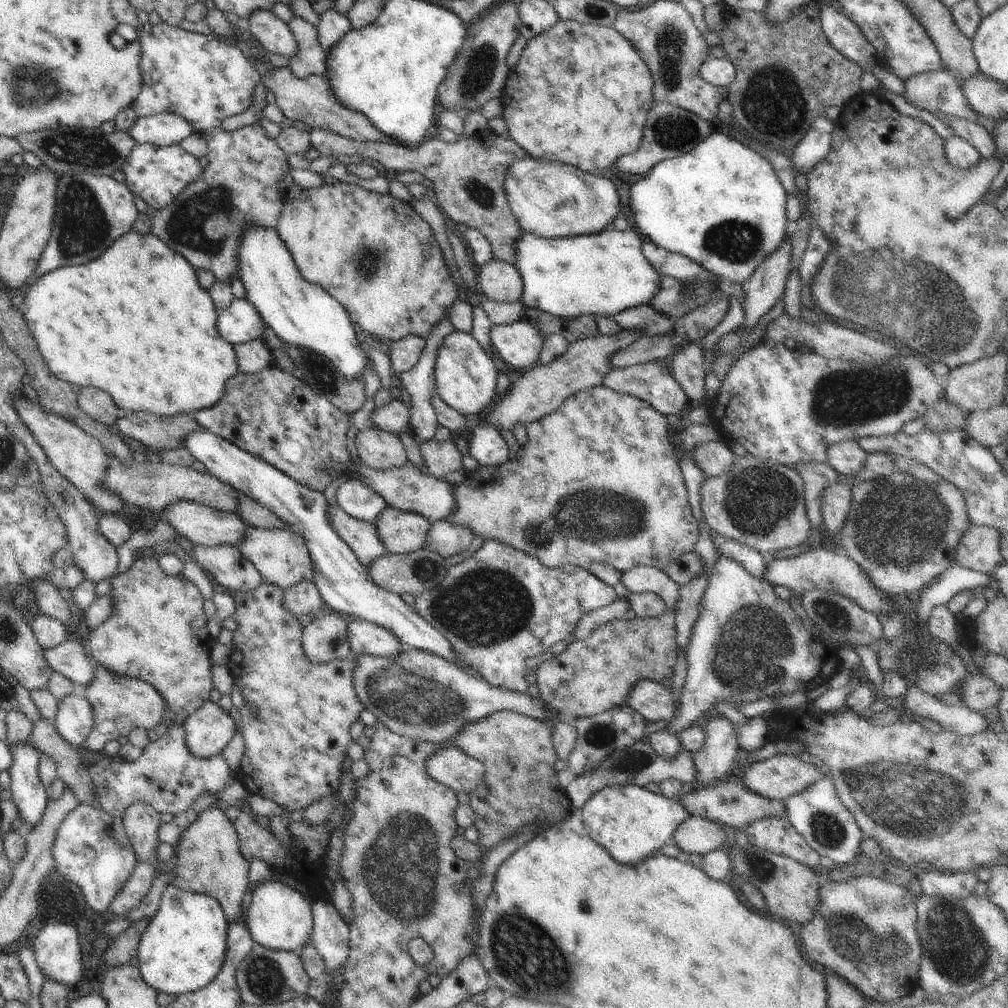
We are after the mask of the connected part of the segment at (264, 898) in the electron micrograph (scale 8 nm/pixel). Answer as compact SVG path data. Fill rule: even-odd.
M272 877L253 892L247 911L249 931L256 943L271 949L295 952L299 957L313 933L313 908L309 898L289 882Z

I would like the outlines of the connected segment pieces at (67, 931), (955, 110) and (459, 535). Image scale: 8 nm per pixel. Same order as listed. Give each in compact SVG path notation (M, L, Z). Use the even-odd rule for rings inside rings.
M74 924L44 926L40 934L34 938L34 950L36 962L46 977L74 986L82 976L82 948L80 948L80 936Z
M938 69L911 76L905 82L905 98L918 108L931 112L942 120L946 115L979 122L970 106L962 84L950 70Z
M446 519L431 523L423 548L437 552L444 560L462 554L472 544L473 532L466 526L453 525Z

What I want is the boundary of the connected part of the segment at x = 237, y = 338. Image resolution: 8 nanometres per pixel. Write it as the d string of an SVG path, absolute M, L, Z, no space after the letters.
M235 298L219 312L216 326L219 335L232 346L263 338L265 322L247 298Z

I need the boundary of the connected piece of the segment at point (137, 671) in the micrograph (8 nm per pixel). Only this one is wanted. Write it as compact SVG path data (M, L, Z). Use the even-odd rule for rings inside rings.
M138 557L129 570L111 578L109 595L113 600L110 616L104 624L91 632L85 642L94 663L111 670L112 676L142 679L150 683L165 700L166 708L188 718L210 698L213 683L210 653L215 644L206 629L208 613L204 609L202 592L182 576L169 576L162 571L158 560Z

